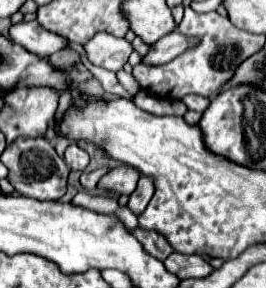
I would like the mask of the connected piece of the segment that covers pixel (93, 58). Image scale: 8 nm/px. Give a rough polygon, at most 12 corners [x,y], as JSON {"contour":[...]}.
{"contour":[[97,33],[83,49],[93,65],[123,69],[133,47]]}

